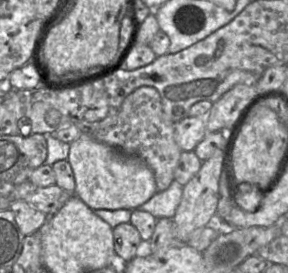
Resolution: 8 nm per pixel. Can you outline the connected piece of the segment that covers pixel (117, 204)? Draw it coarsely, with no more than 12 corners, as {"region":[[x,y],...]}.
{"region":[[88,132],[70,143],[74,193],[135,210],[157,192],[143,160]]}

